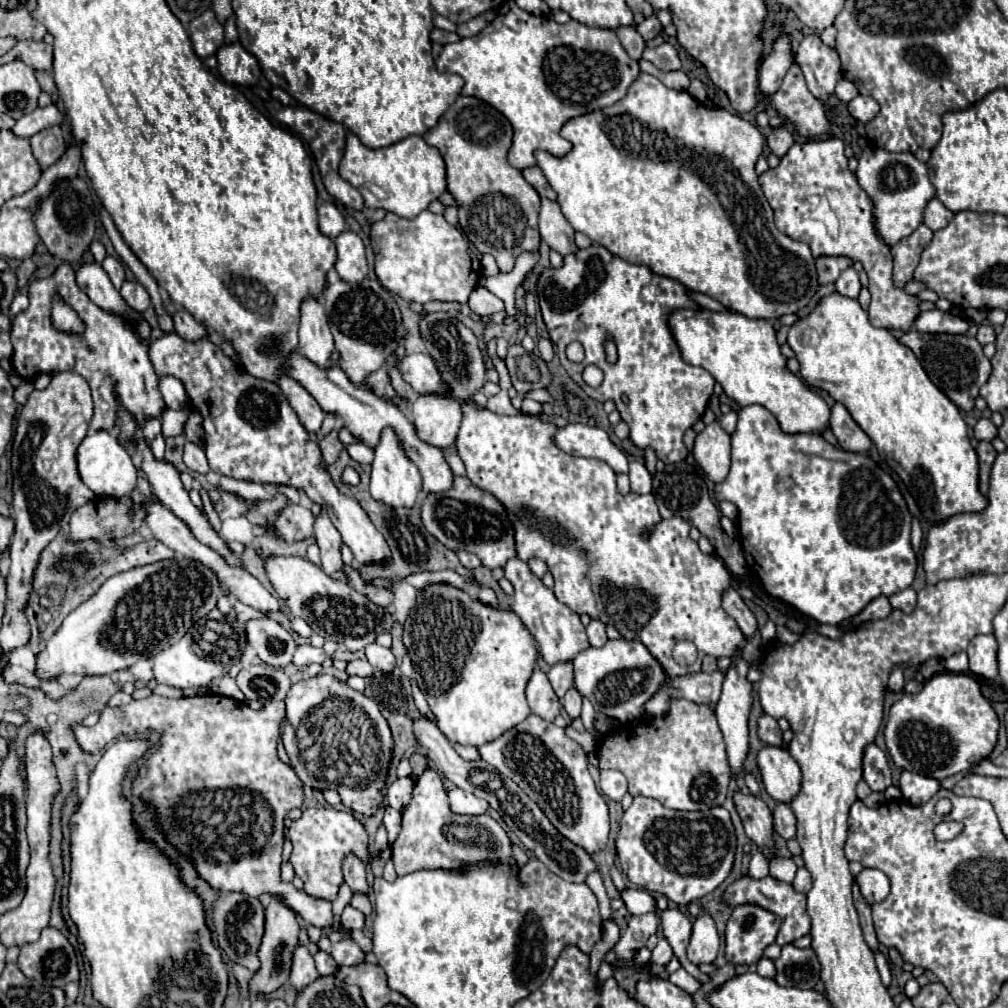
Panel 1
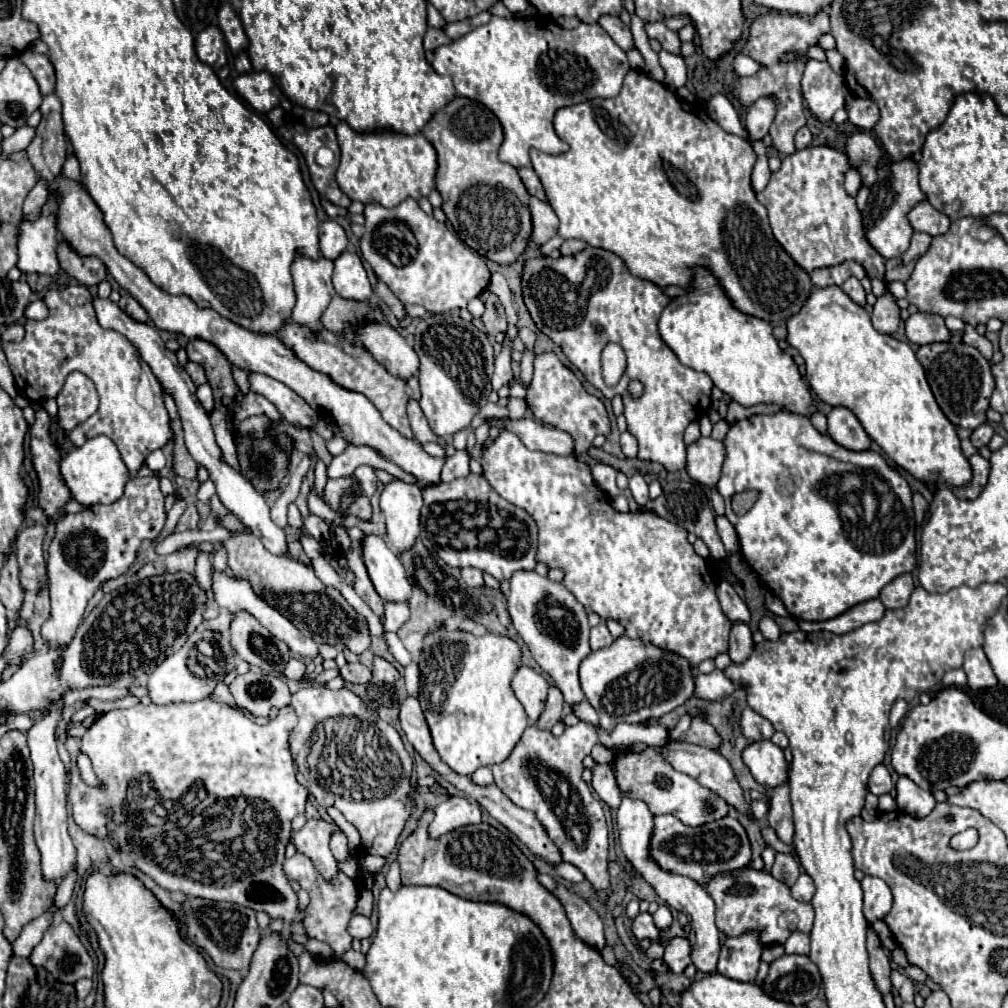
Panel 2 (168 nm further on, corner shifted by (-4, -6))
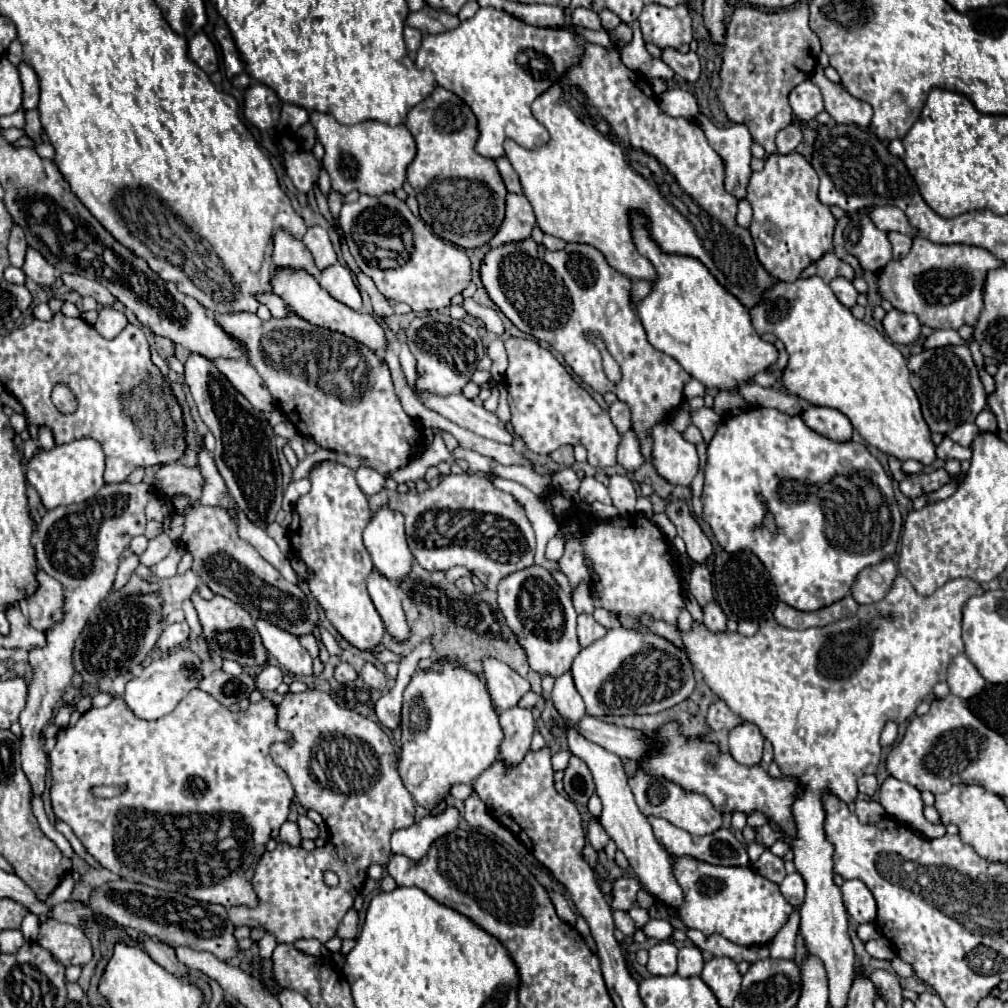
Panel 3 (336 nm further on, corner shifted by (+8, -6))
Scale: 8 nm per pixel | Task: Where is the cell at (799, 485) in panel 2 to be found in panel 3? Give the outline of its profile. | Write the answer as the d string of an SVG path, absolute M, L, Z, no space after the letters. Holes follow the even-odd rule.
M753 408L727 418L707 444L703 520L727 552L755 554L775 584L777 598L801 612L821 610L851 594L853 580L867 566L895 554L903 518L893 496L893 480L881 462L857 442L833 442L813 432L801 416L789 416L775 408ZM767 502L775 528L765 526Z

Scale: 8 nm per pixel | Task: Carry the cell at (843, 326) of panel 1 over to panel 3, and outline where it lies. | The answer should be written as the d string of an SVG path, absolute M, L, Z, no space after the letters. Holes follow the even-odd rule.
M819 276L797 278L791 284L777 282L765 292L763 302L749 314L759 334L771 332L785 344L789 362L783 372L783 384L791 394L797 394L815 406L829 406L843 412L867 444L879 448L887 456L895 456L899 462L917 460L923 466L931 466L937 460L937 446L933 444L931 430L923 420L917 394L911 388L909 368L903 354L873 326L857 320L851 310L845 308L837 296L833 296L833 290L827 282L823 282Z

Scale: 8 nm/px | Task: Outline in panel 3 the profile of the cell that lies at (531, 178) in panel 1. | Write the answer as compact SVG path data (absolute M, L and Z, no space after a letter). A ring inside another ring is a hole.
M503 156L503 158L495 160L495 164L497 164L497 168L499 168L499 174L501 174L501 178L503 178L505 186L507 186L507 192L521 194L521 192L523 192L523 188L521 188L519 176L517 176L517 172L513 170L513 166L509 164L509 160Z

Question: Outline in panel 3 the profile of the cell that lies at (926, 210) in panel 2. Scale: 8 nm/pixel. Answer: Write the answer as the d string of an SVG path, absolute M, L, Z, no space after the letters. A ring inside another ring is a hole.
M877 206L871 212L873 224L883 230L883 232L891 232L897 230L901 234L907 236L917 236L917 228L913 228L905 216L905 212L901 212L901 208L893 208L893 206Z

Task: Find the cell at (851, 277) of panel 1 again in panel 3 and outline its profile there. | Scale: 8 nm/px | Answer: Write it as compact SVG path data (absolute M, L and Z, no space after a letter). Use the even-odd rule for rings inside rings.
M835 278L831 280L831 290L835 292L835 296L839 298L839 302L847 308L853 308L855 306L855 300L857 300L857 290L855 286L845 280L845 278Z

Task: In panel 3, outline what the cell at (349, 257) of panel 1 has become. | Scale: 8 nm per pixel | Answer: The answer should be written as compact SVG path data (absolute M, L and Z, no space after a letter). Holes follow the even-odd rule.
M333 264L323 270L319 284L339 302L347 304L353 310L361 310L361 296L353 280L353 272L343 264Z

